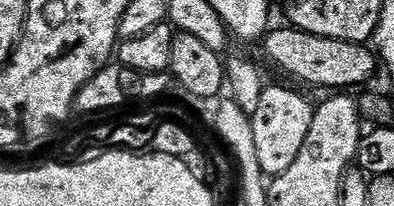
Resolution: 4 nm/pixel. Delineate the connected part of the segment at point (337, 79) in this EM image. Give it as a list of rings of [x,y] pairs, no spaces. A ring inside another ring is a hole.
[[[295,27],[273,28],[263,38],[264,53],[284,73],[289,73],[296,81],[317,85],[328,91],[348,91],[351,85],[364,85],[378,69],[378,57],[367,44],[359,45],[342,39],[326,39],[310,35]],[[368,48],[370,50],[368,50]],[[372,52],[372,53],[371,53]]]

